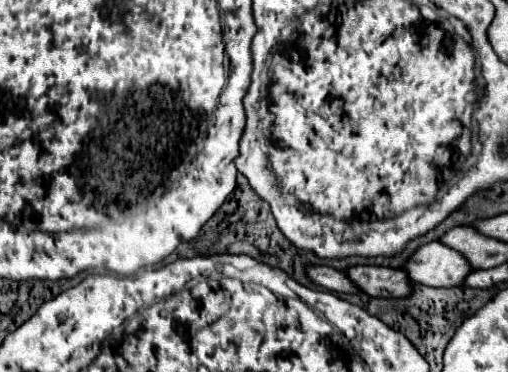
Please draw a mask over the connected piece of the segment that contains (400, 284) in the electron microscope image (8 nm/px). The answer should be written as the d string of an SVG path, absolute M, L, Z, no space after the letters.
M355 265L349 267L345 275L361 289L361 293L367 293L369 297L405 297L411 293L411 283L401 269Z

